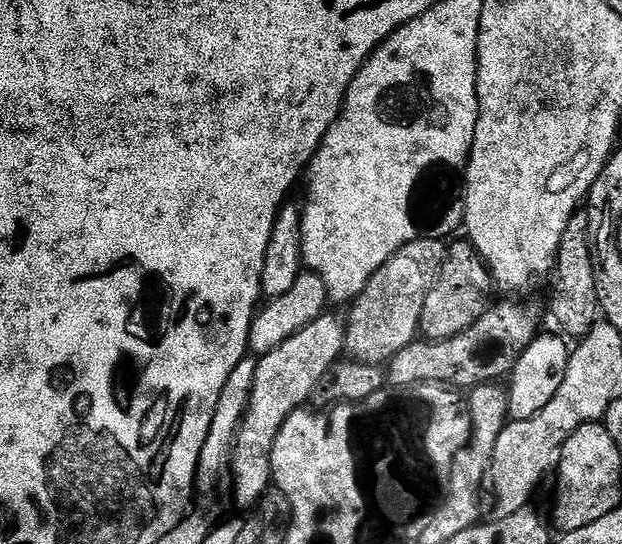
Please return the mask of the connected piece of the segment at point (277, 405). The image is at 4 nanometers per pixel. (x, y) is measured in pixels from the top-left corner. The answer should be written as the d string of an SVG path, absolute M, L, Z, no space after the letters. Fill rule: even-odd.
M324 314L316 318L304 330L292 334L276 350L261 353L254 385L250 391L250 401L242 415L242 426L234 442L232 453L232 476L234 472L234 496L242 508L250 508L265 497L272 484L270 474L270 451L280 426L294 412L299 411L309 401L316 382L324 378L326 371L337 364L346 345L346 325L341 319Z

